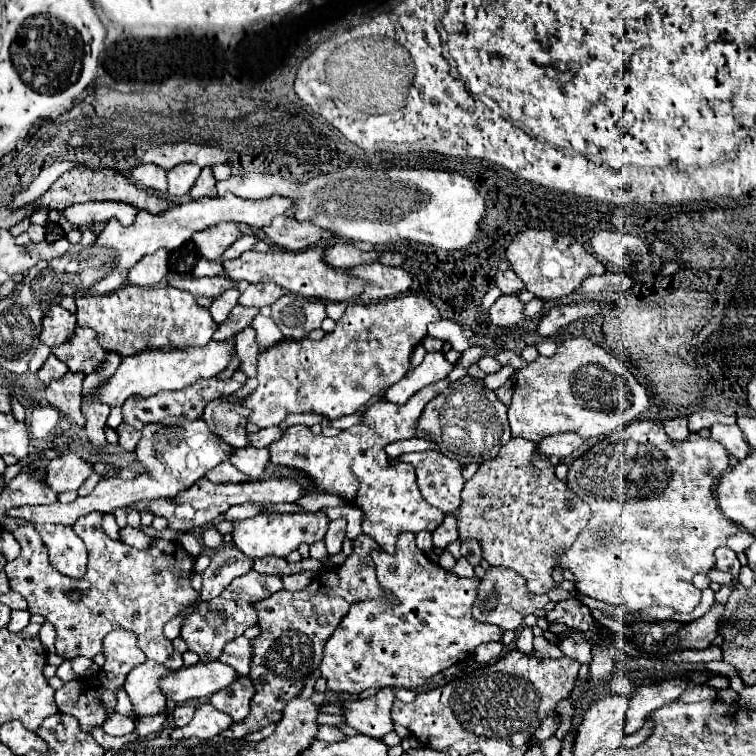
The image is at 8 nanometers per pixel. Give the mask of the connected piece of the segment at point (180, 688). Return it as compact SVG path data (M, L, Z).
M215 660L213 664L195 664L191 668L183 666L175 674L165 676L161 680L161 690L167 698L175 700L177 704L195 700L195 698L209 698L215 692L231 686L237 678L241 678L231 666Z

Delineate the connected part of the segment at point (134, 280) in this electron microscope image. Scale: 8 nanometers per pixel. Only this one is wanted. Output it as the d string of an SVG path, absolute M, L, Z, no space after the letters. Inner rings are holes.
M161 248L155 254L145 256L131 272L129 282L135 286L157 286L167 276L167 250Z

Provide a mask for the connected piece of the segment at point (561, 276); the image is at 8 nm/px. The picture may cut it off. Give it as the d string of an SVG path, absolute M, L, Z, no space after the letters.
M525 230L517 234L507 248L507 260L511 262L513 272L523 280L525 290L533 292L541 300L559 300L569 296L587 276L605 274L605 266L575 238L551 230Z

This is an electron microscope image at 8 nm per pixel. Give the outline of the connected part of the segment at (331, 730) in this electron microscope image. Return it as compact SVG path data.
M321 726L317 732L317 738L325 742L339 742L339 740L345 740L345 734L337 726Z

